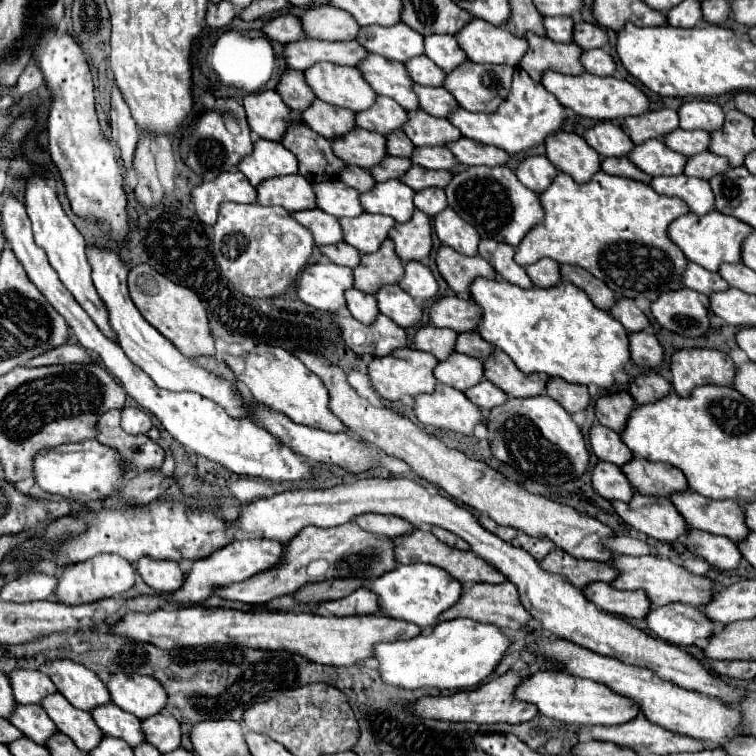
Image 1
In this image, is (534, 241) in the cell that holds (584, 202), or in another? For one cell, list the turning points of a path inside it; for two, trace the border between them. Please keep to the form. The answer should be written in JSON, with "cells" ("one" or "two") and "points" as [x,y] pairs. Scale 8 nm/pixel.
{"cells":"one","points":[[562,221]]}

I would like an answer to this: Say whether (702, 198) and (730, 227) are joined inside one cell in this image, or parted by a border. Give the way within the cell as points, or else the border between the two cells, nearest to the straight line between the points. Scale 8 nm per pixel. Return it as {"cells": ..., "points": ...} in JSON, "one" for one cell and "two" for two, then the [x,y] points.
{"cells":"two","points":[[690,213],[698,214],[699,216],[704,216],[707,212],[712,212],[714,209]]}

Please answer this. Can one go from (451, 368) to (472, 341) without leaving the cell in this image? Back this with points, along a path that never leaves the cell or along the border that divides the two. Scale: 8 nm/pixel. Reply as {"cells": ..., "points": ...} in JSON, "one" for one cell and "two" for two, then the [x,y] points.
{"cells":"two","points":[[454,351],[469,356],[474,356],[475,358],[478,358],[479,360],[483,361]]}

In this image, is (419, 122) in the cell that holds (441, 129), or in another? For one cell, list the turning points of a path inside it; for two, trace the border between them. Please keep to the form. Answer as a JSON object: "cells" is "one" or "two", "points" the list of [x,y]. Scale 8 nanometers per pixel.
{"cells":"one","points":[[430,123]]}

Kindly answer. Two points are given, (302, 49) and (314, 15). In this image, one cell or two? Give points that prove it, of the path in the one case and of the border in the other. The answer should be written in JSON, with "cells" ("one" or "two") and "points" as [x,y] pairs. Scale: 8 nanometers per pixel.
{"cells":"two","points":[[306,37],[331,42],[356,40]]}

